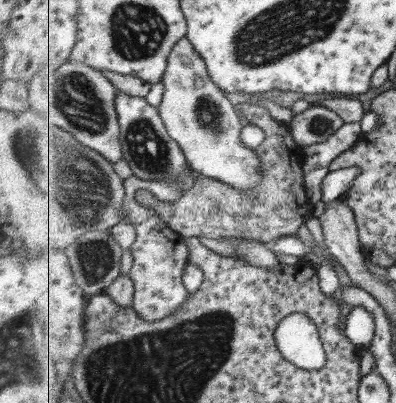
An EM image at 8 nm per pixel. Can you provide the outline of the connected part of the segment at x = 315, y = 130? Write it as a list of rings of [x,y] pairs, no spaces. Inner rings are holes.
[[[315,106],[294,116],[289,125],[295,141],[305,147],[326,142],[345,124],[336,112],[324,106]]]

